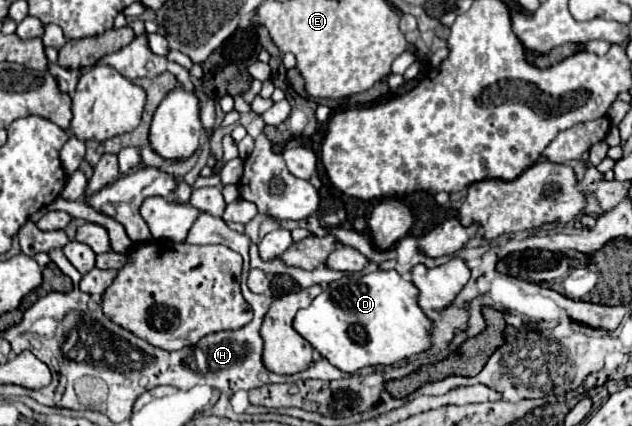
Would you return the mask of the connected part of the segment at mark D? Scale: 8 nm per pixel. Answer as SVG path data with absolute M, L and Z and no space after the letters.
M376 270L376 272L354 272L344 274L340 280L330 282L308 308L300 308L292 322L294 330L310 342L314 350L318 350L332 366L342 372L358 372L364 366L376 364L394 364L412 354L420 354L430 348L430 326L432 322L426 314L416 306L416 286L410 280L402 278L396 270Z

